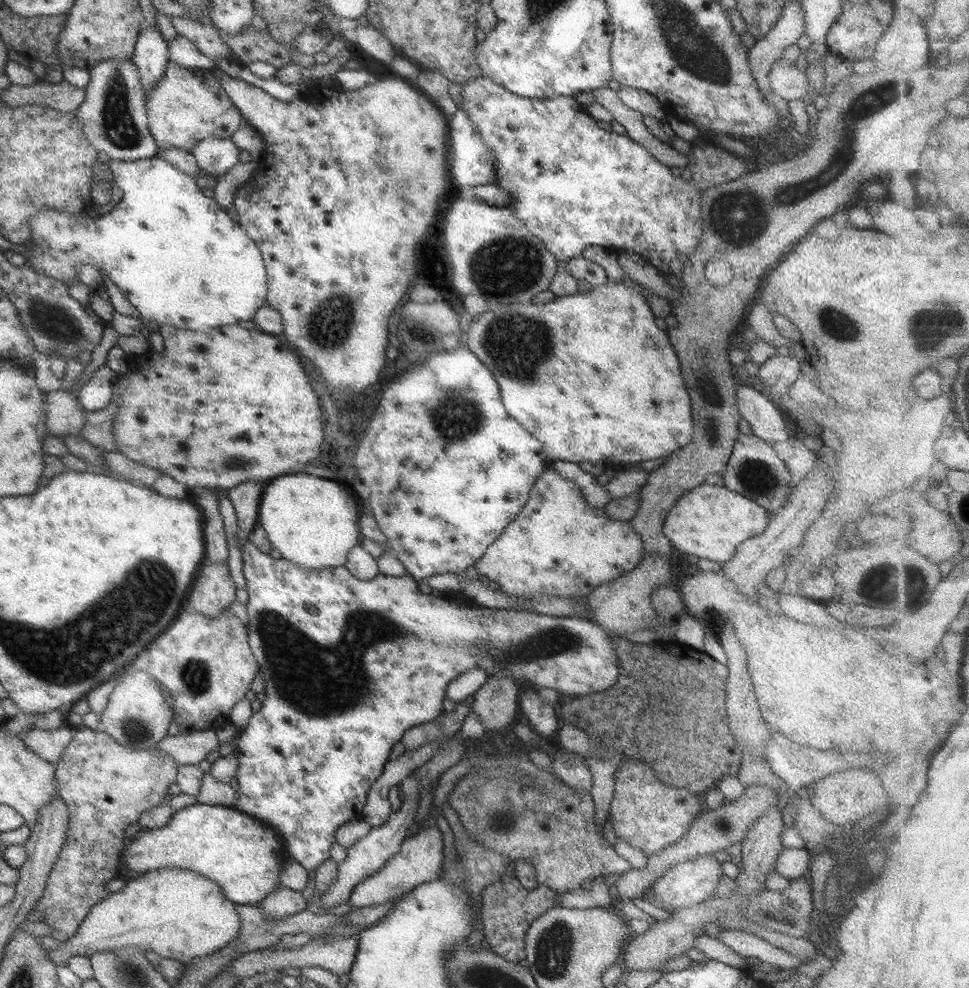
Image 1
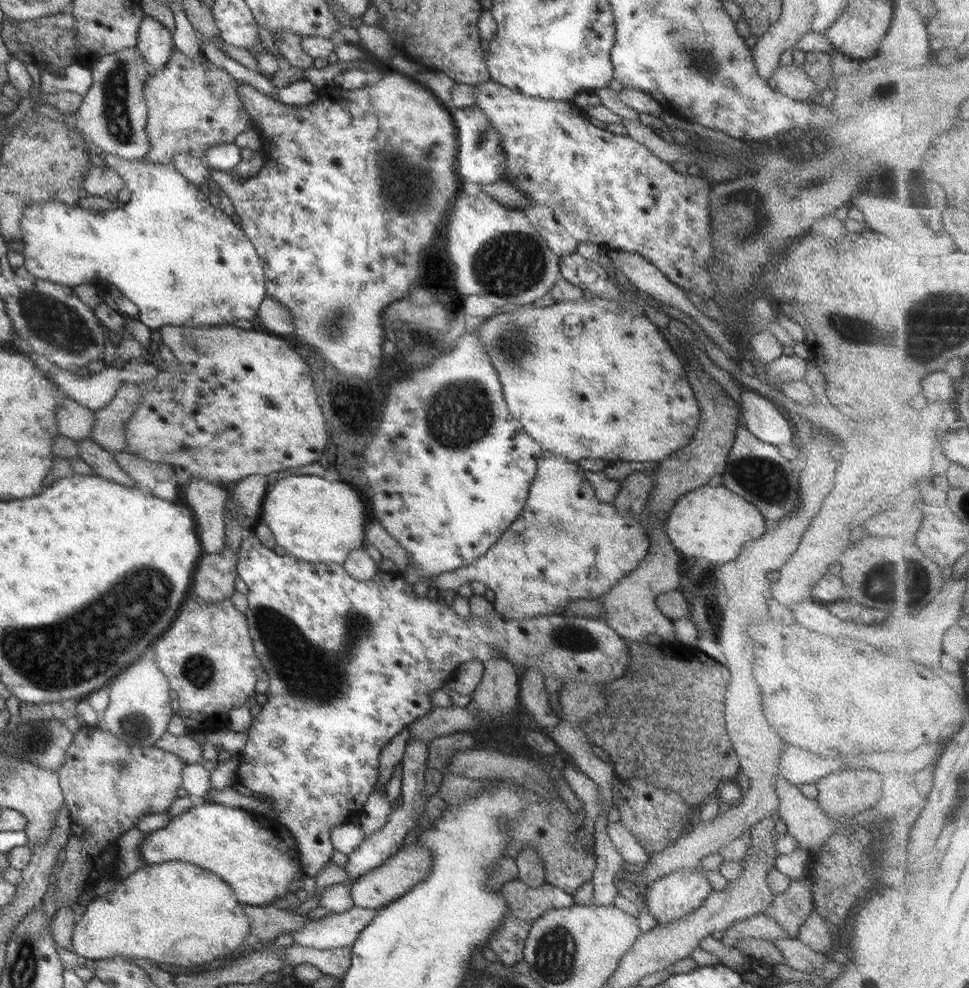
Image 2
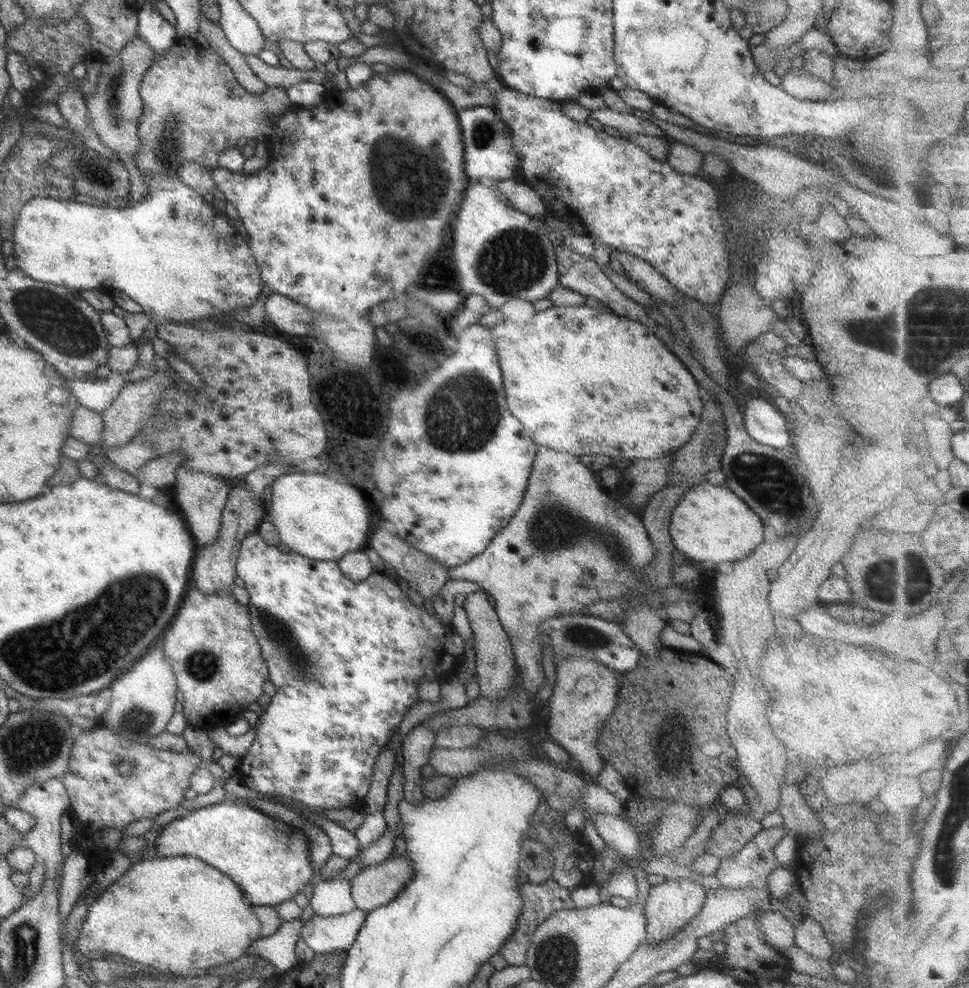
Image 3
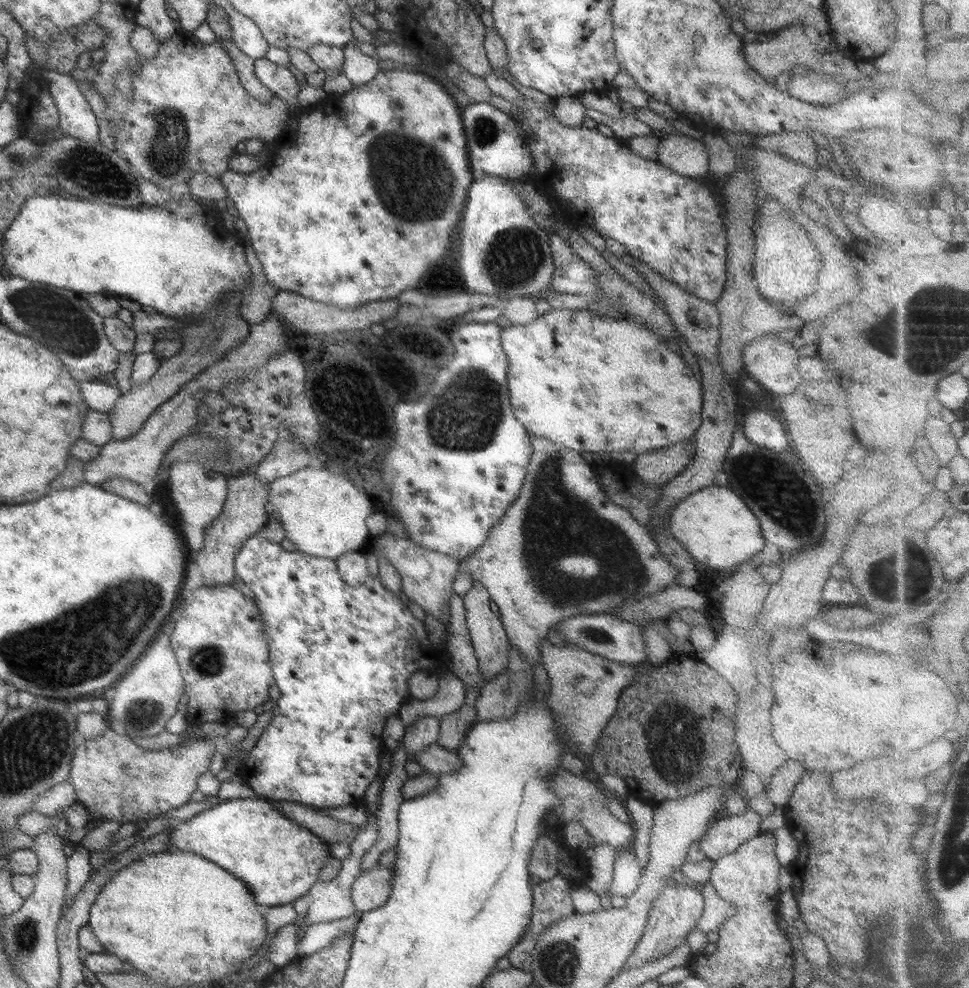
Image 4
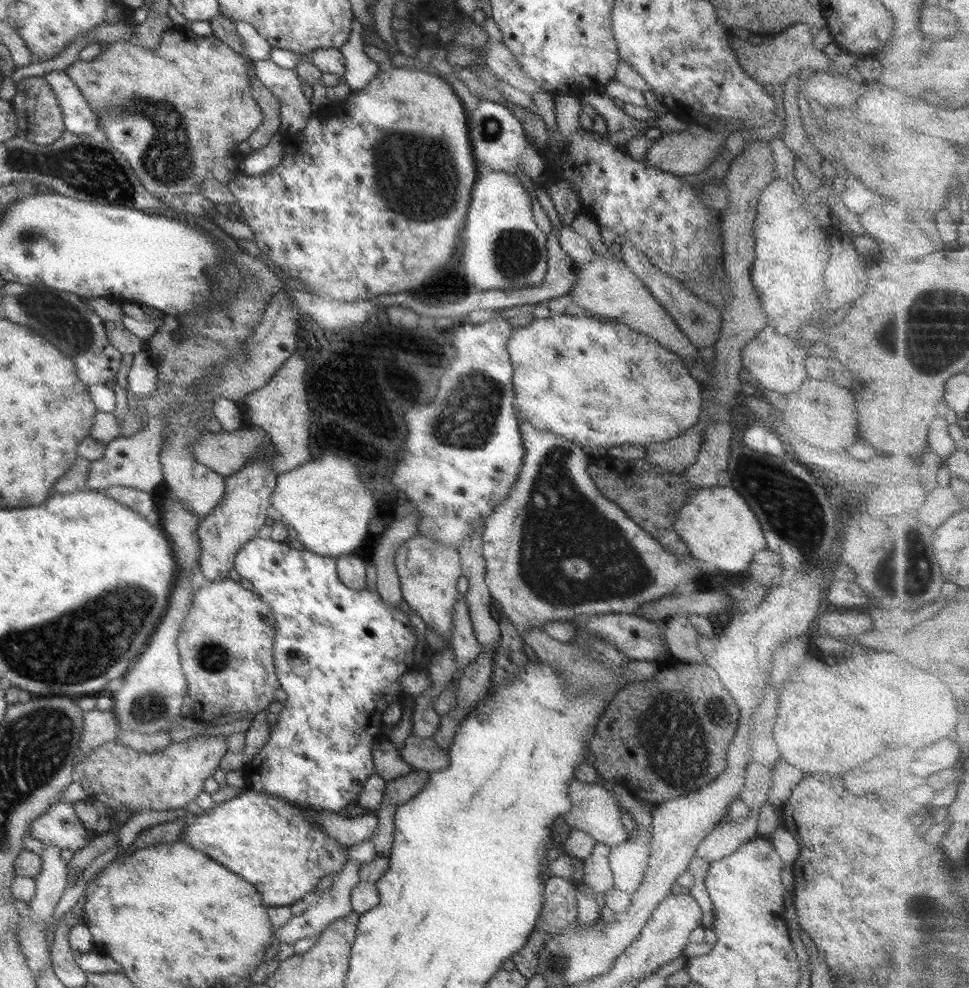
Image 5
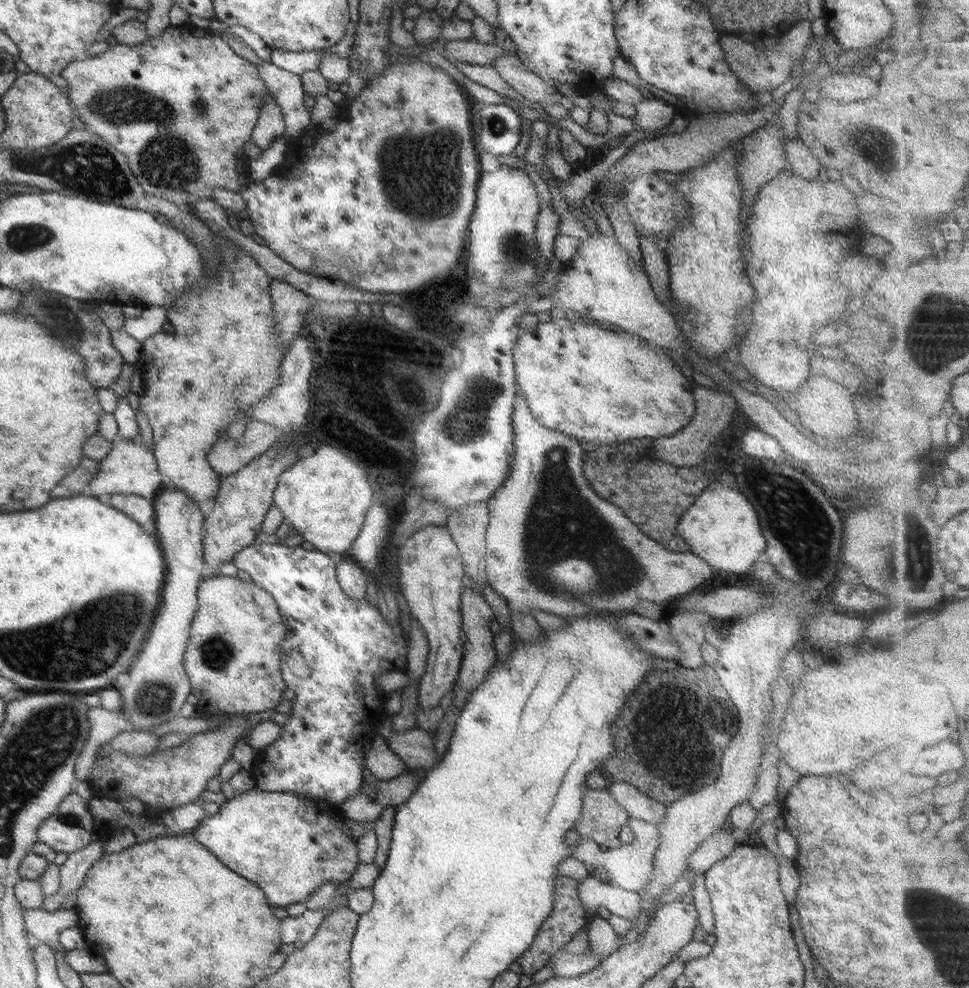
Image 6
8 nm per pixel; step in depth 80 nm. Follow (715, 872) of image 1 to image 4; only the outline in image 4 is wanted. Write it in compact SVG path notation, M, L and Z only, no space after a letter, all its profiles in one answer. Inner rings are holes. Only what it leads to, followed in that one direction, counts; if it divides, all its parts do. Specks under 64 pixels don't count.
M685 883L663 888L663 891L652 902L644 931L632 948L631 954L627 955L621 969L641 966L644 962L661 958L677 948L686 938L686 934L697 924L702 908L703 897L697 888L689 887Z

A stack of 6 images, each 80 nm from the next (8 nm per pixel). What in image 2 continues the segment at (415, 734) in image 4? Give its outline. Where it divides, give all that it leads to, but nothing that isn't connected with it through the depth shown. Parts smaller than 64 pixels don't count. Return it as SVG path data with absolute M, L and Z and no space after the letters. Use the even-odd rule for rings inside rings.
M408 738L406 741L401 760L402 779L400 781L399 796L402 800L402 806L393 807L393 811L388 816L383 828L364 837L363 842L361 842L354 852L347 854L347 864L343 866L345 878L347 878L345 885L349 886L361 874L371 872L377 865L383 864L392 854L395 854L401 848L402 838L414 828L419 816L424 812L424 807L429 797L425 795L425 783L423 782L423 771L426 768L426 762L428 762L428 744L429 742L413 740L413 738Z

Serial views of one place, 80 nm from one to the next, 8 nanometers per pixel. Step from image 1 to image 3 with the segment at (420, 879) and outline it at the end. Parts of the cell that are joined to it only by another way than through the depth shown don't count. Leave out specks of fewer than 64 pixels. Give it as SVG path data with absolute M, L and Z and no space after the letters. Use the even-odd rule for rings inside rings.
M402 856L389 857L379 864L369 865L363 868L350 880L350 895L357 909L369 913L377 907L385 906L391 899L402 890L405 882L413 878L412 866Z

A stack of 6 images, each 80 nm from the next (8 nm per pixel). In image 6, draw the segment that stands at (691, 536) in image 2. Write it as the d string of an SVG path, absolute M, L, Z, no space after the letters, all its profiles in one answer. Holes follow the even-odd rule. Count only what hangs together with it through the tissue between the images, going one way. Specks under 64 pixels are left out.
M713 482L697 495L691 506L688 506L680 516L676 531L689 545L693 555L702 558L713 569L725 570L733 574L748 572L766 547L751 504L739 492L733 492Z

